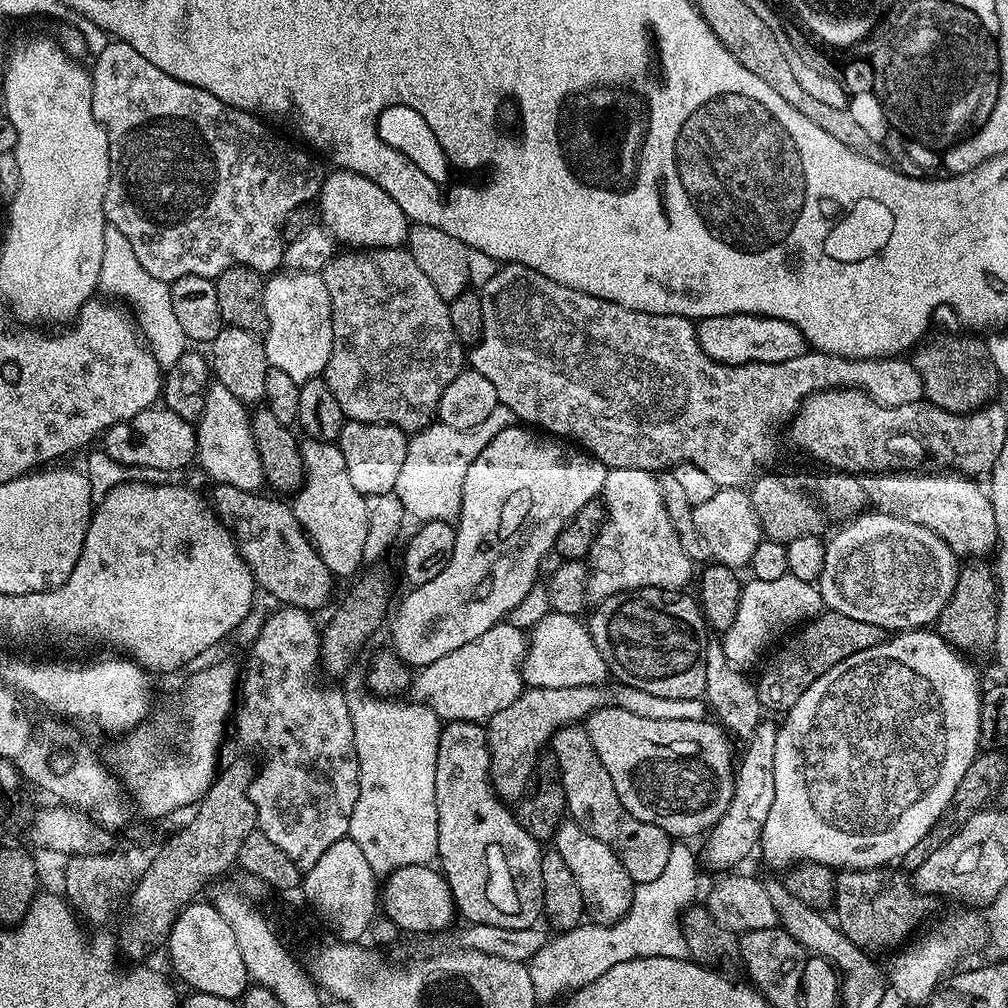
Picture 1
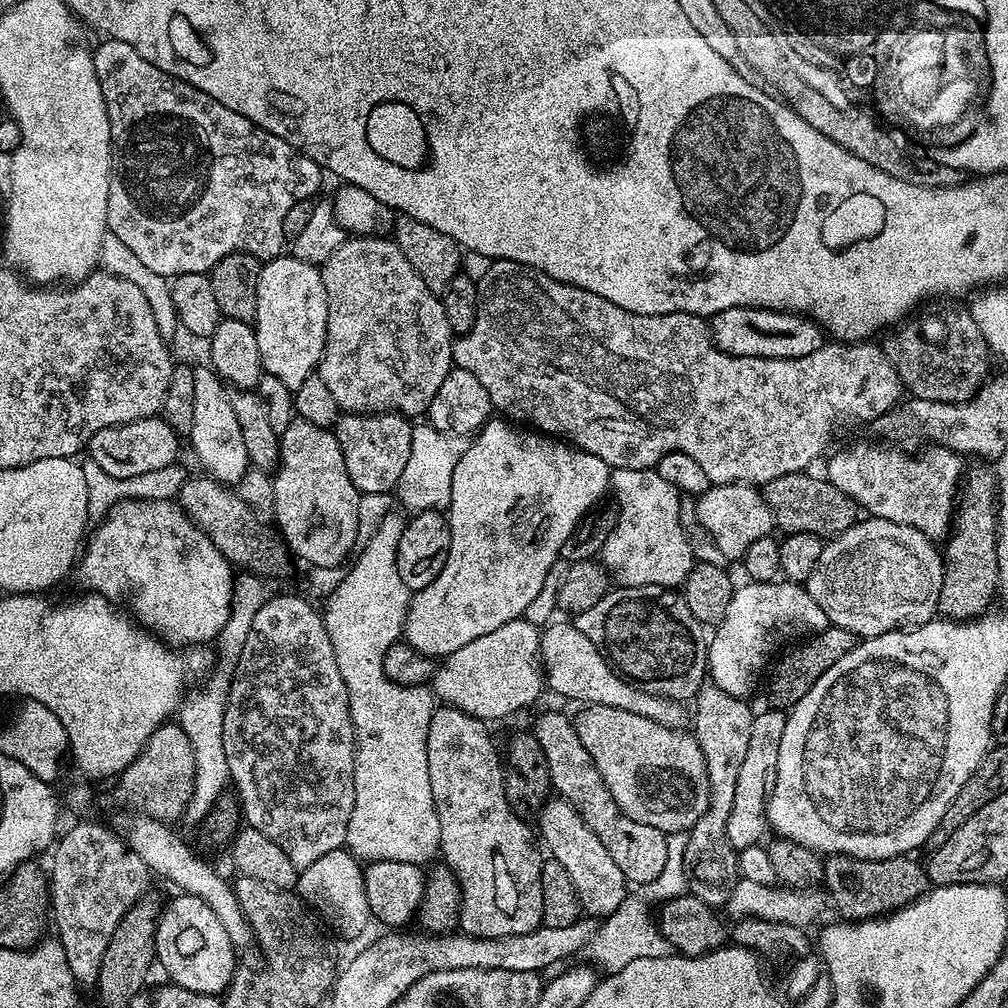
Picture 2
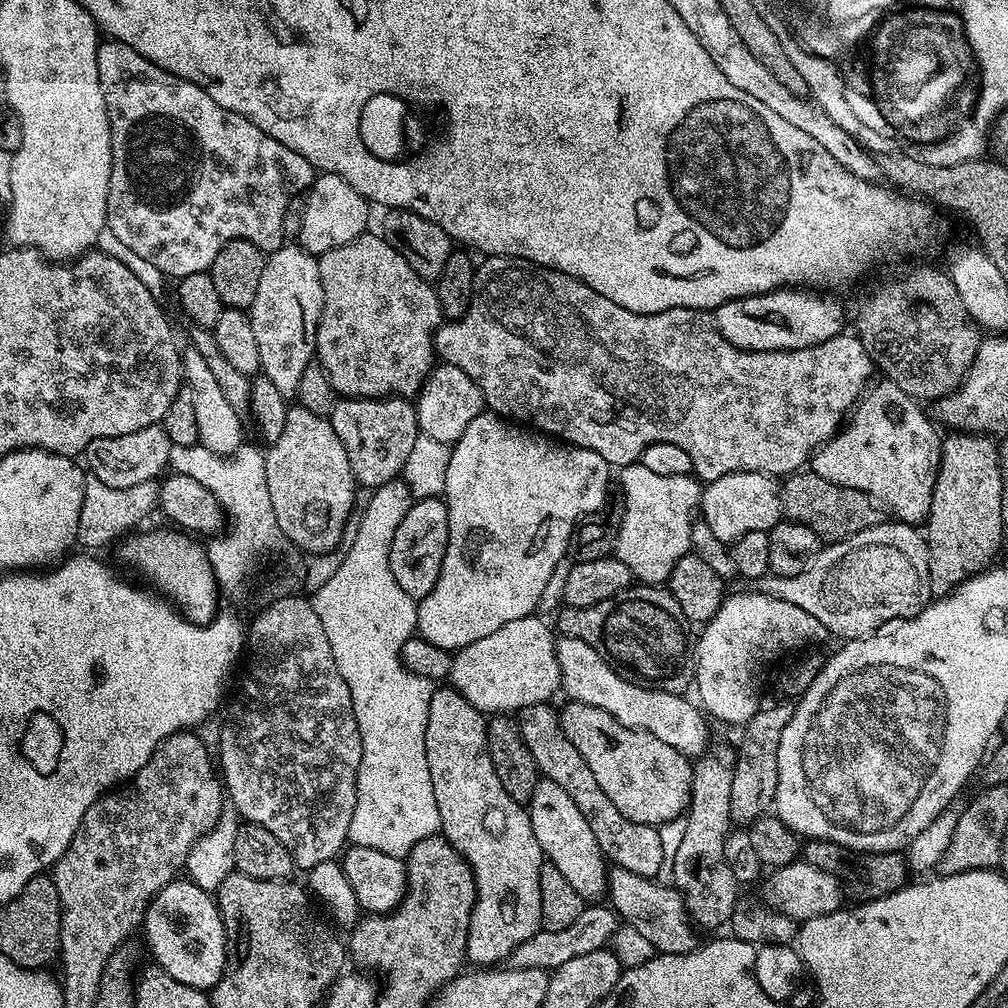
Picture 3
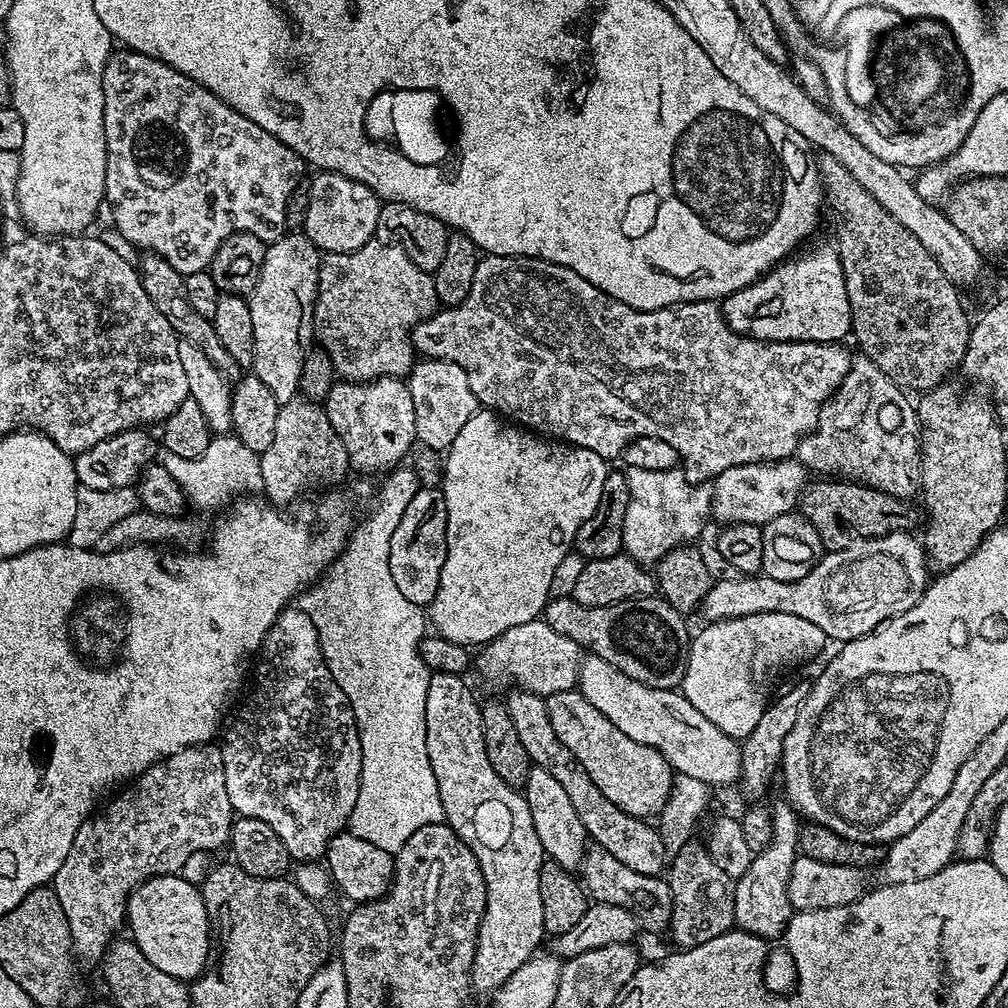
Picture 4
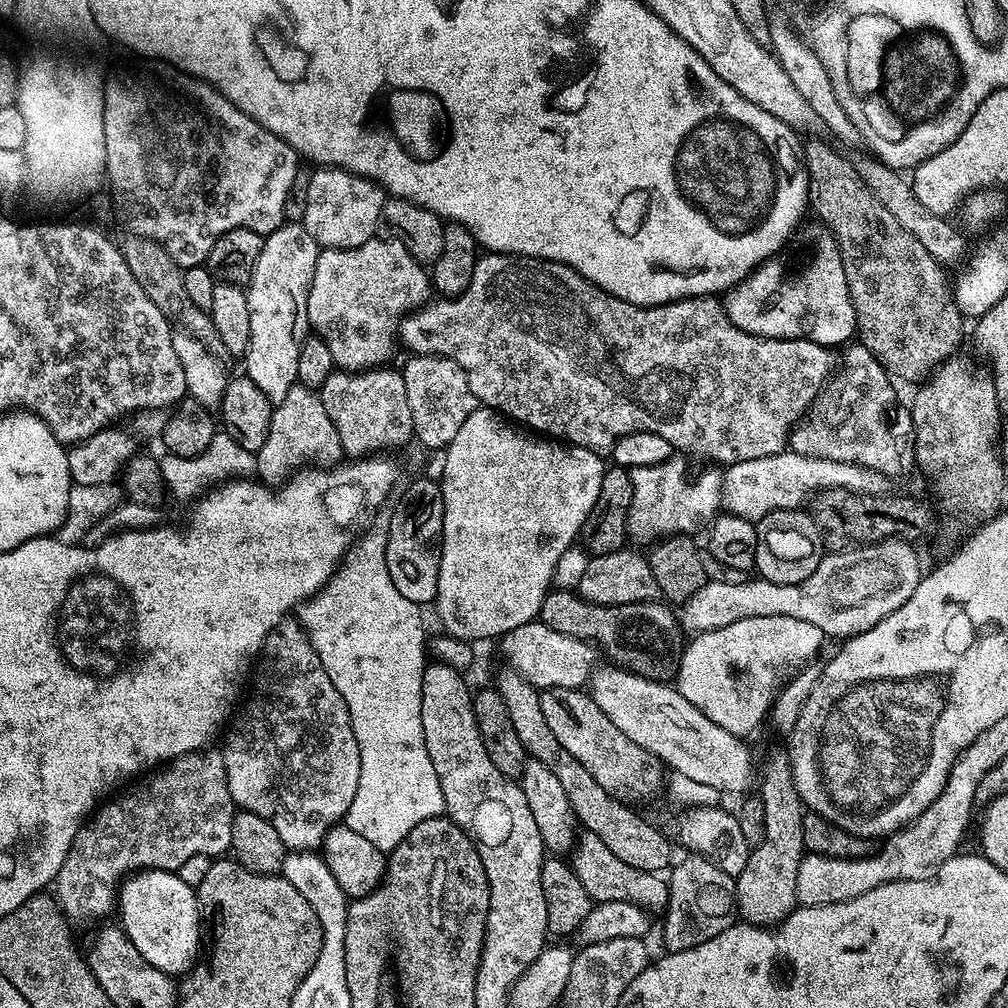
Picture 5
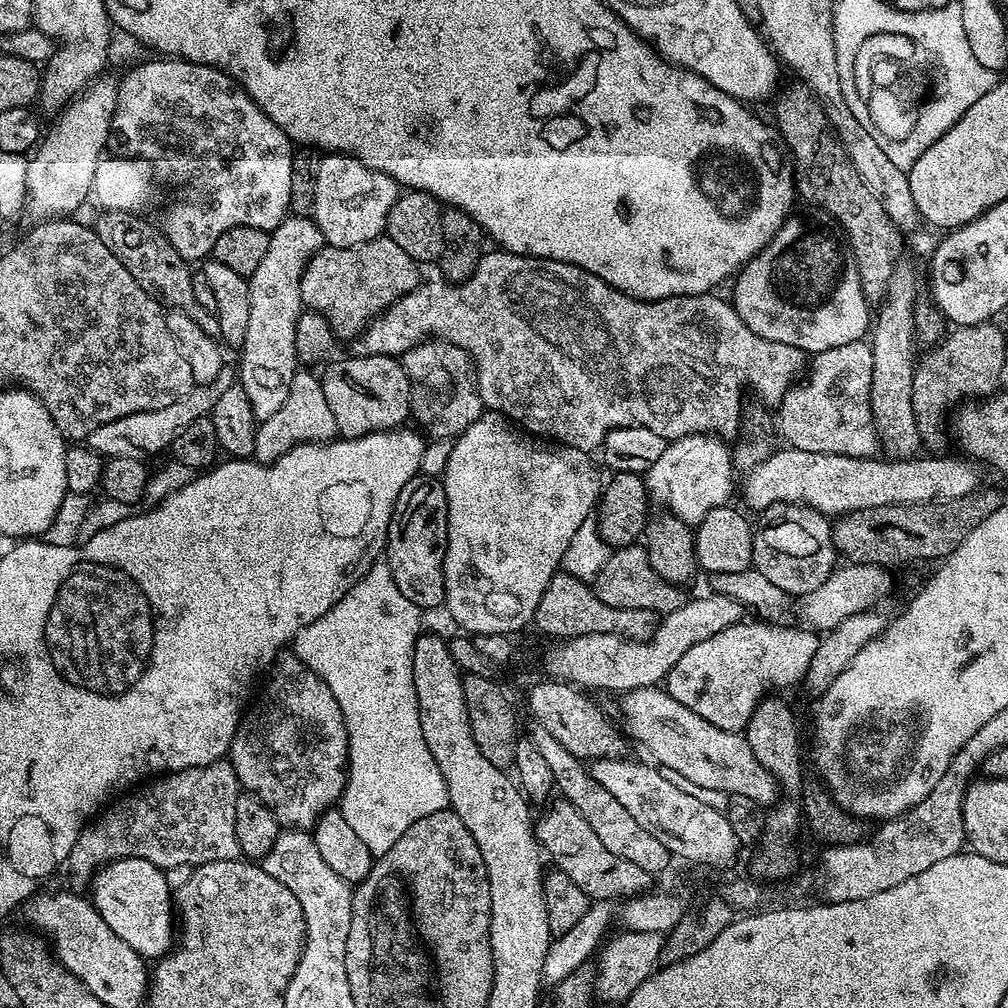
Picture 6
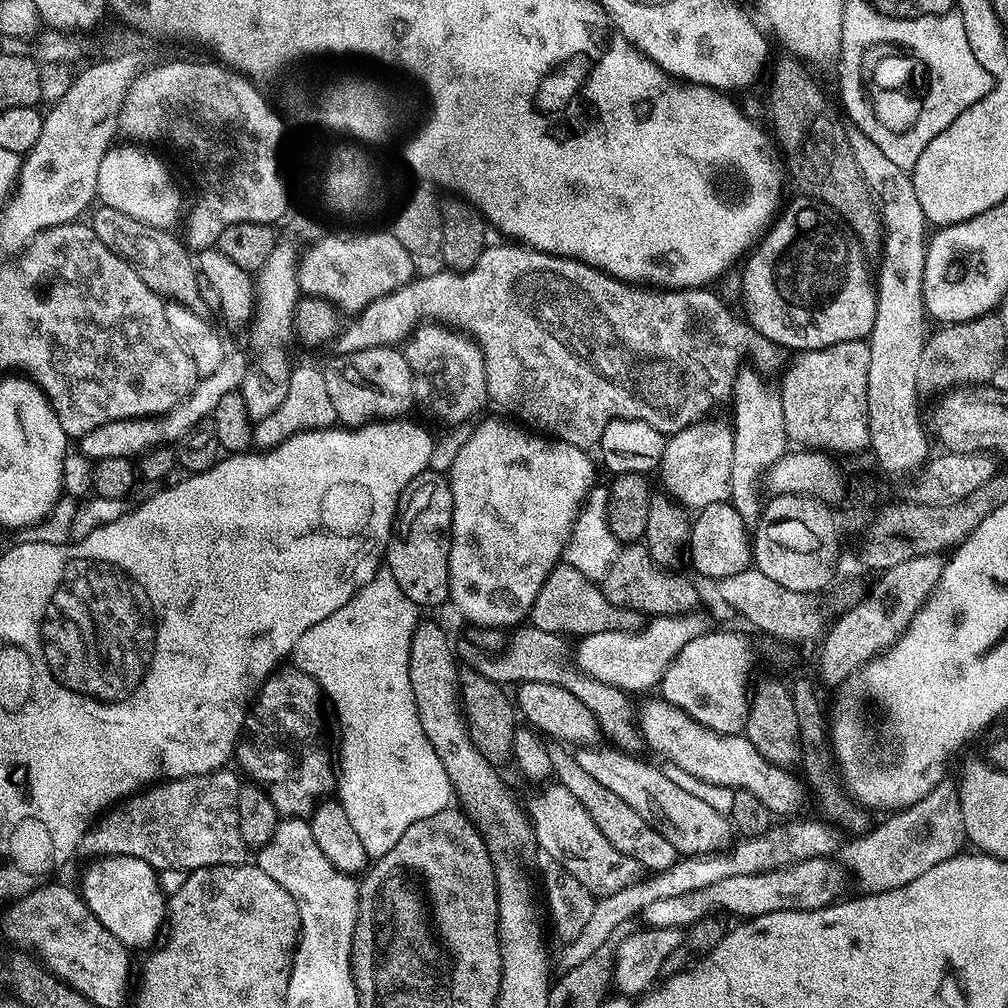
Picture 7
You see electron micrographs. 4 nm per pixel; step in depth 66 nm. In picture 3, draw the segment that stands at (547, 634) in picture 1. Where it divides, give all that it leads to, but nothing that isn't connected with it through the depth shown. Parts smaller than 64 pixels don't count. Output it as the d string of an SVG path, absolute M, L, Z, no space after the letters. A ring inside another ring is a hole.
M560 636L556 641L558 666L560 667L560 682L563 695L568 695L569 701L577 700L586 706L598 706L606 710L622 726L642 730L654 734L668 746L674 746L683 756L700 758L708 748L708 724L705 713L695 703L692 704L683 695L674 692L663 692L653 688L644 688L640 684L630 682L616 673L594 650L594 646L586 646L578 638Z

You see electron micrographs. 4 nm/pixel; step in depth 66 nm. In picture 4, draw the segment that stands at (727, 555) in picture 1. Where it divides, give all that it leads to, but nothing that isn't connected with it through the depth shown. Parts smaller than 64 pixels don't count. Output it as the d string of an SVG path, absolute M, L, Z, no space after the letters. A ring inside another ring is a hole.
M775 460L772 464L747 464L734 466L716 477L712 487L711 519L717 525L733 524L765 525L782 514L793 511L799 505L800 494L810 480L809 469L799 460Z

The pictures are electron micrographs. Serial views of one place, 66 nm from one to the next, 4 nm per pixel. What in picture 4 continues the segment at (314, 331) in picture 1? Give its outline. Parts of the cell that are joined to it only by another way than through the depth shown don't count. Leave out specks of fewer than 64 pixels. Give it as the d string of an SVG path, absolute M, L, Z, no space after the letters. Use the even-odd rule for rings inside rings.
M285 231L284 235L267 245L266 258L262 262L262 274L258 274L258 286L254 286L248 300L250 318L254 321L254 358L250 368L270 390L270 394L274 394L274 398L280 405L290 402L290 398L294 398L299 393L302 358L306 358L308 349L314 344L312 315L321 259L320 249L314 246L314 242L308 240L303 231Z

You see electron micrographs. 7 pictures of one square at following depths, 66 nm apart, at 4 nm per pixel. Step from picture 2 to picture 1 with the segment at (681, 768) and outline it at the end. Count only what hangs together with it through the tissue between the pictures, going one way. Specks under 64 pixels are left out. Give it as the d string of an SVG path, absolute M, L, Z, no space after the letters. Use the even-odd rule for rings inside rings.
M599 708L586 718L586 727L606 774L618 790L618 798L634 818L650 826L658 826L673 838L688 838L707 833L726 814L730 798L734 794L734 756L729 733L711 719L703 720L659 720L658 718L638 718L621 708Z

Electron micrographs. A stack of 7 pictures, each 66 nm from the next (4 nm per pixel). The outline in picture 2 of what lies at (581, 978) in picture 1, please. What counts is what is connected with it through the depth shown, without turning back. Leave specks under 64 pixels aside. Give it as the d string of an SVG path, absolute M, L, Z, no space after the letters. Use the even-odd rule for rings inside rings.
M687 832L667 833L666 866L658 878L649 884L641 884L618 906L613 916L603 917L602 923L597 927L594 938L590 938L586 949L586 956L597 969L611 974L622 970L622 966L630 966L638 958L662 958L673 955L672 943L663 936L654 920L654 906L665 900L673 900L688 892L688 871L684 865L686 854Z

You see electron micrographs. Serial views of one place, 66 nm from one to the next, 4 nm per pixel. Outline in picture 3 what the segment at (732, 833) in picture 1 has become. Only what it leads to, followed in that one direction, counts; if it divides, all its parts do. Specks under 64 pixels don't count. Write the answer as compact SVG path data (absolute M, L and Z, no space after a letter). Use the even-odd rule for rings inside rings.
M765 703L743 725L740 749L734 752L732 781L730 782L730 814L736 826L747 826L773 807L778 786L778 742L782 742L782 730L790 726L793 705Z

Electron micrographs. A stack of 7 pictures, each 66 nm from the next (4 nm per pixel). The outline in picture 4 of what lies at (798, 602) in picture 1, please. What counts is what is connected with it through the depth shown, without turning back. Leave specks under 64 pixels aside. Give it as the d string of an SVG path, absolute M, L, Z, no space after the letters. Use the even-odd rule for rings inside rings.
M771 612L770 614L746 614L742 618L730 618L729 620L717 620L703 625L705 628L700 633L691 637L688 646L688 661L686 662L686 674L682 685L682 694L702 714L702 718L710 718L722 734L726 734L731 740L743 742L758 726L758 718L766 710L773 695L772 687L776 679L783 672L812 660L824 647L830 644L829 638L814 622L806 622L806 618L798 618L798 614L782 614Z

